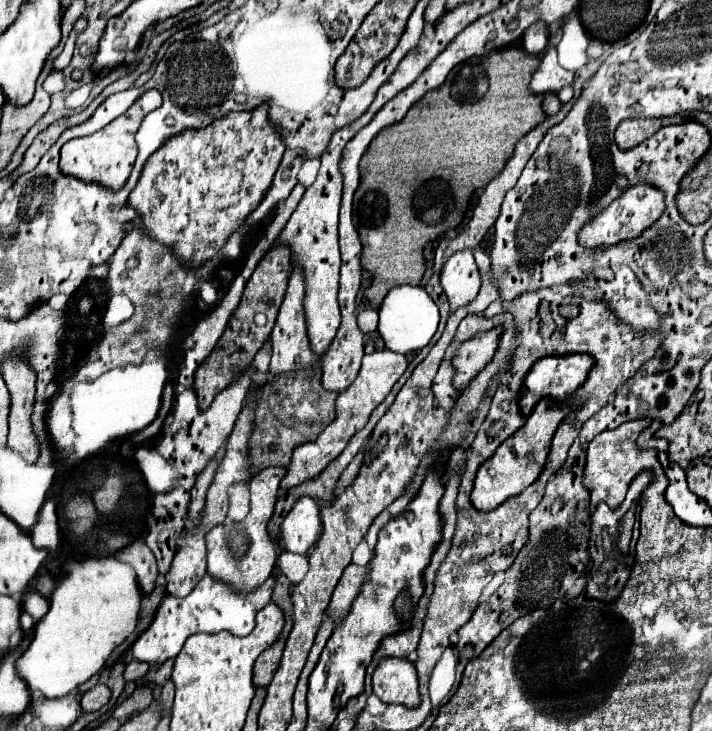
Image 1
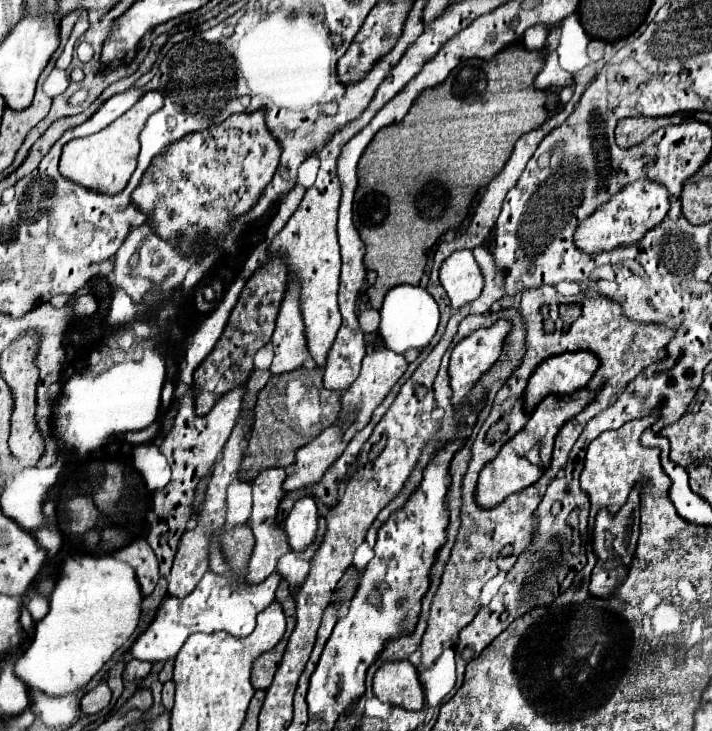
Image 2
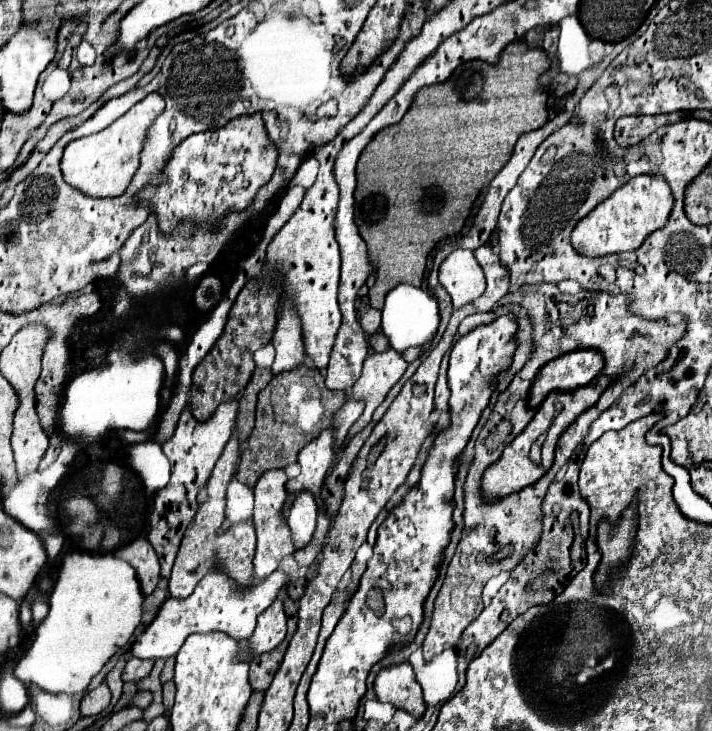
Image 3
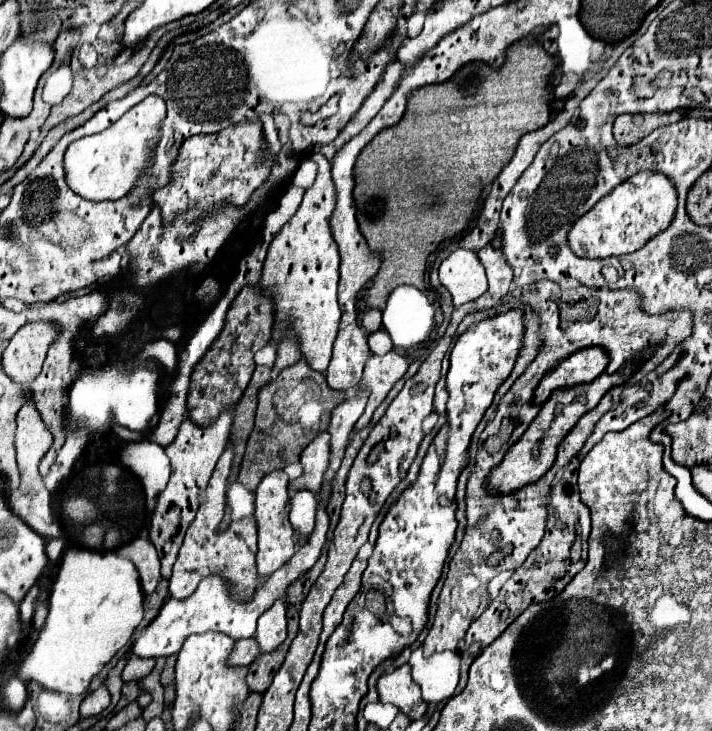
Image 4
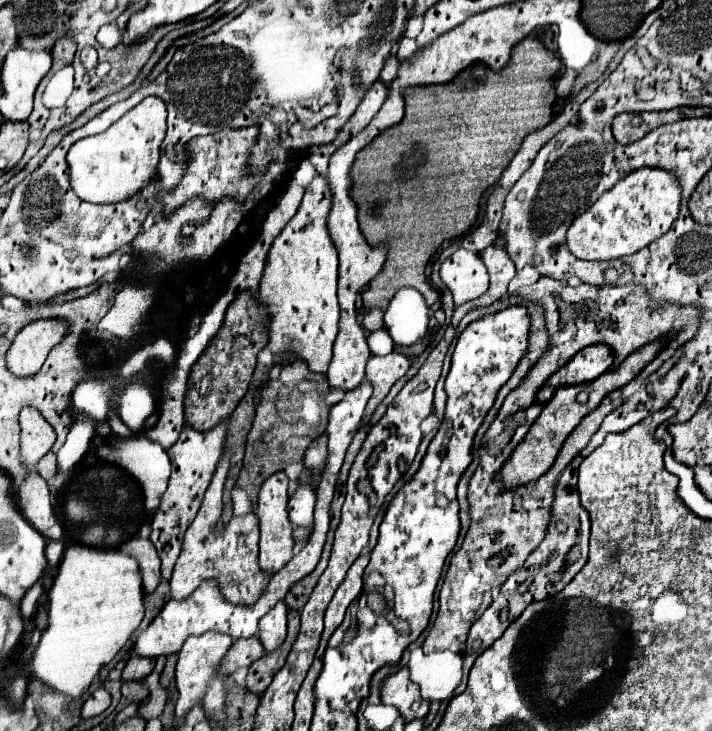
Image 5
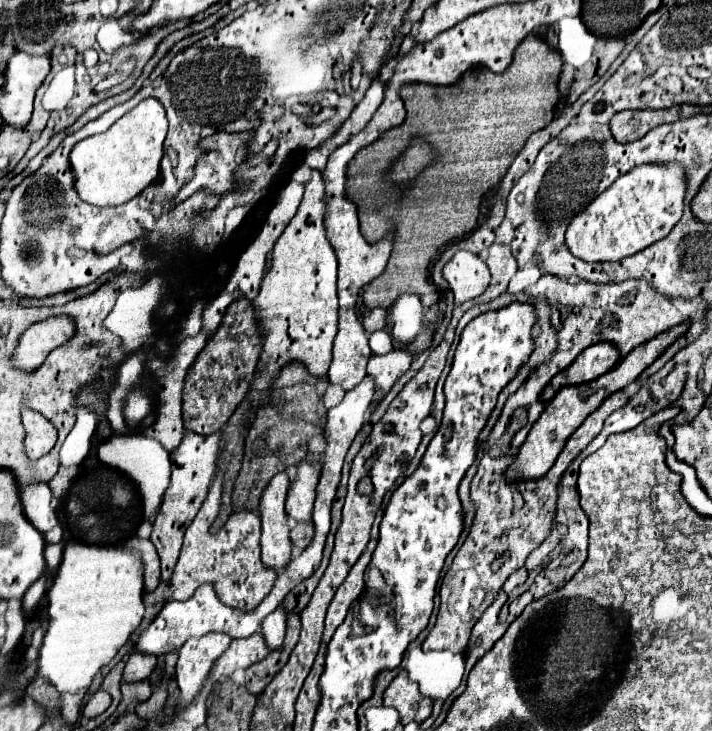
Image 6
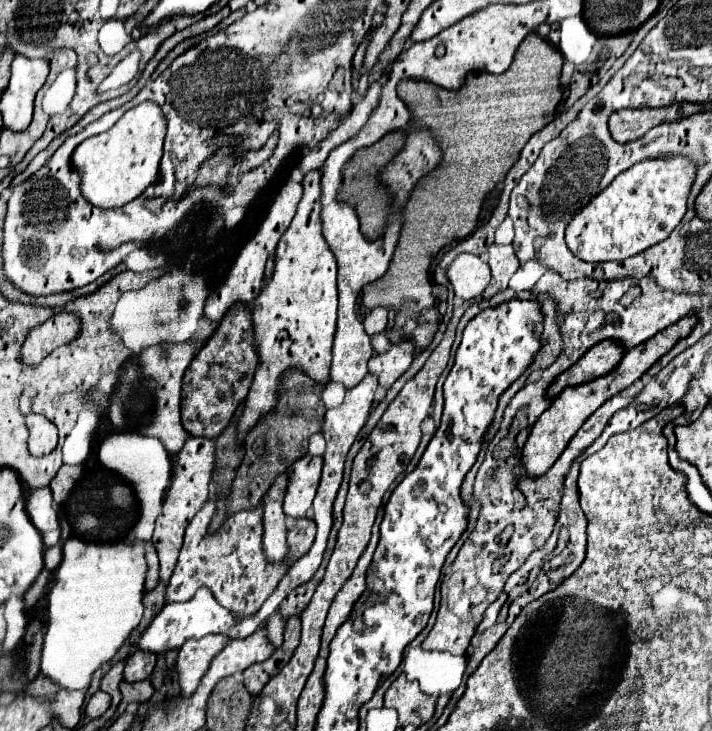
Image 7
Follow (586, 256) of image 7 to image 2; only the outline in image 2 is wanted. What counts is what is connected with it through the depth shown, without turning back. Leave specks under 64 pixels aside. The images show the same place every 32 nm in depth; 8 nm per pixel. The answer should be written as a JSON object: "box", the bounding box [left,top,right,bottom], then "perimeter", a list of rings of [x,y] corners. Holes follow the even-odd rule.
{"box":[576,178,668,252],"perimeter":[[[640,178],[624,188],[624,192],[616,194],[604,208],[594,212],[592,218],[584,220],[580,228],[576,230],[576,246],[584,252],[602,252],[612,250],[618,246],[636,244],[646,230],[654,228],[662,222],[664,214],[668,212],[668,192],[662,184],[650,182],[646,178]]]}

